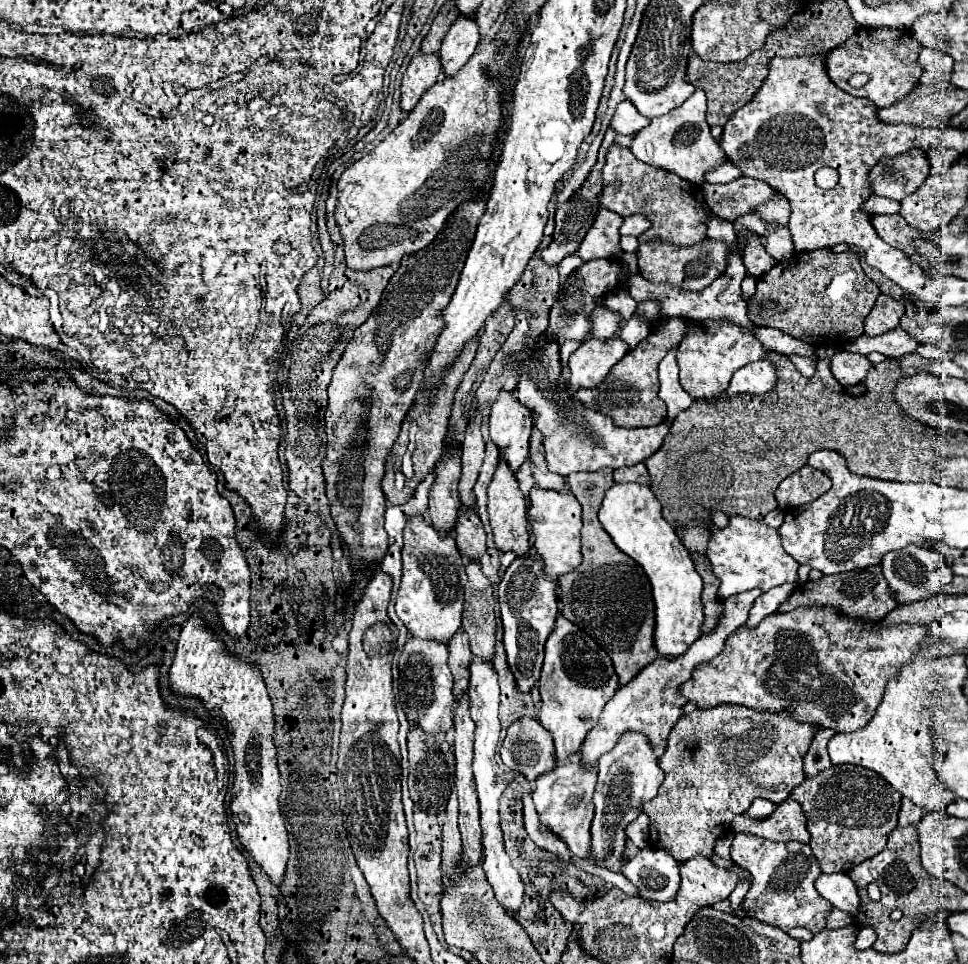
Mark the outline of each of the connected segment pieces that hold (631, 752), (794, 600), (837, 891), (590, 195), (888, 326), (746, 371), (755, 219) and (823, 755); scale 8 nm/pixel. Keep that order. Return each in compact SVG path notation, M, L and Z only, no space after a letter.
M638 732L624 734L614 746L614 752L608 752L600 758L598 784L592 798L596 804L596 814L590 828L592 860L596 866L602 866L612 872L618 868L618 864L624 860L624 848L628 842L626 826L638 818L638 814L642 812L642 804L658 794L662 780L662 768L658 766L654 750L646 736Z
M870 566L870 568L862 568L862 570L850 570L844 574L834 574L834 576L822 576L816 582L806 582L802 586L798 586L778 608L778 612L788 612L794 610L798 606L836 606L842 608L842 612L846 612L848 616L856 616L856 618L866 618L866 620L882 620L888 612L892 612L898 602L894 600L890 586L886 584L880 566Z
M820 874L820 878L816 880L816 890L834 908L848 912L856 920L860 912L860 896L856 892L856 884L848 874Z
M612 128L606 130L606 136L602 140L602 146L600 146L600 152L598 152L598 160L594 164L594 168L590 170L590 176L586 178L586 184L582 184L582 188L564 204L558 204L556 206L556 230L554 230L554 240L552 244L542 252L542 258L546 264L558 264L562 258L566 258L568 254L576 252L580 242L584 240L586 232L590 230L590 226L594 224L594 218L600 210L600 204L598 204L598 196L602 192L602 166L604 166L604 160L606 160L606 154L610 150L610 146L614 144L614 138L616 138L616 132Z
M880 294L872 312L866 316L864 334L878 336L878 334L898 328L902 314L904 314L904 306L900 302L896 302L894 298L890 298L886 294Z
M760 360L754 364L746 364L738 372L734 372L732 382L726 392L704 398L706 402L718 402L722 398L732 398L738 394L768 394L776 384L776 364L772 360Z
M746 214L746 216L740 216L734 224L742 226L742 228L746 228L746 230L754 230L762 240L764 240L764 236L768 234L768 224L766 224L766 220L764 220L762 216L758 216L758 214Z
M818 730L814 734L814 742L810 744L806 756L804 756L804 778L812 778L818 772L830 768L830 758L828 758L828 740L834 736L836 732L830 730Z

